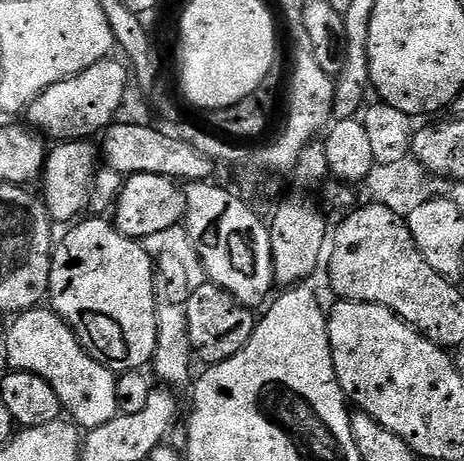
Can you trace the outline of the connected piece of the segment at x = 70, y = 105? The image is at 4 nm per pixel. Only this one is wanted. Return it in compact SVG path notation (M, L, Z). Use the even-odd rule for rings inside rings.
M106 58L80 72L78 76L56 83L29 105L27 109L28 123L46 137L55 138L54 141L88 139L92 135L102 133L110 124L123 102L131 74L114 58ZM49 135L49 136L48 136Z

